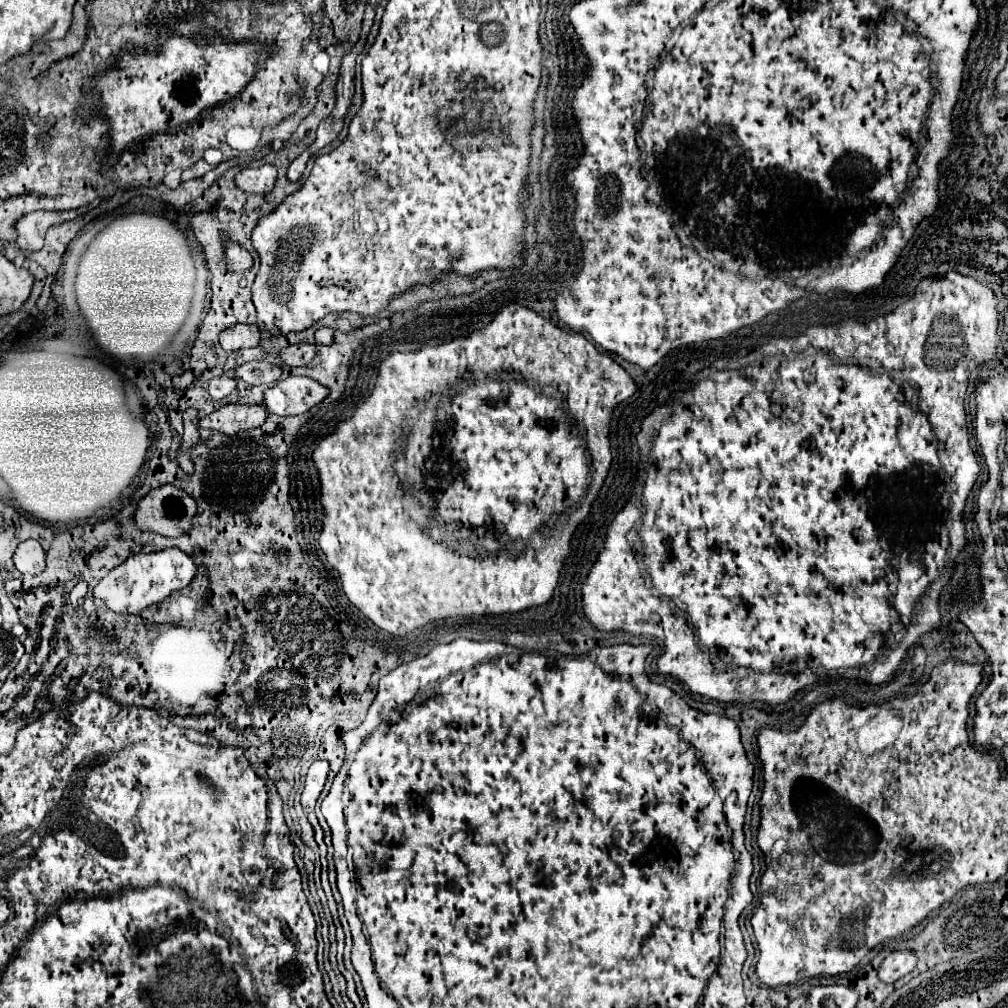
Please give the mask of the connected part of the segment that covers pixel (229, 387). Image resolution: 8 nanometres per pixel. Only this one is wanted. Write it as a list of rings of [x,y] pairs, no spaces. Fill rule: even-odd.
[[[212,377],[210,379],[210,395],[212,399],[222,399],[228,393],[232,393],[236,389],[236,379],[228,379],[228,377]]]

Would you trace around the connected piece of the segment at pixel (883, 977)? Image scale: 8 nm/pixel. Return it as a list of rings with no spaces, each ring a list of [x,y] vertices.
[[[892,951],[878,969],[878,977],[884,983],[896,983],[916,967],[916,955],[910,951]]]

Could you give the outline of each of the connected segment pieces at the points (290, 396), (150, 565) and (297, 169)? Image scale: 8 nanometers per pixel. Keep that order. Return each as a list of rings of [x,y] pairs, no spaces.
[[[288,377],[264,391],[264,407],[270,413],[288,417],[300,415],[318,405],[328,395],[328,389],[310,377]]]
[[[176,547],[148,555],[134,555],[116,569],[112,569],[96,585],[96,597],[102,599],[106,607],[114,613],[140,613],[148,605],[164,601],[172,591],[184,589],[192,581],[194,573],[196,573],[194,561]]]
[[[306,149],[300,157],[296,157],[296,159],[290,163],[290,167],[288,167],[288,181],[298,181],[298,179],[302,177],[302,173],[304,173],[306,163],[308,163],[310,157],[312,157],[312,153],[310,153],[310,149]]]

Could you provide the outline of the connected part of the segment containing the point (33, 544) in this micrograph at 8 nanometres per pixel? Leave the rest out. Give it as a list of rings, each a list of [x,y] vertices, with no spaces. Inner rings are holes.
[[[34,539],[22,541],[14,553],[14,565],[22,575],[38,575],[46,569],[46,553]]]

